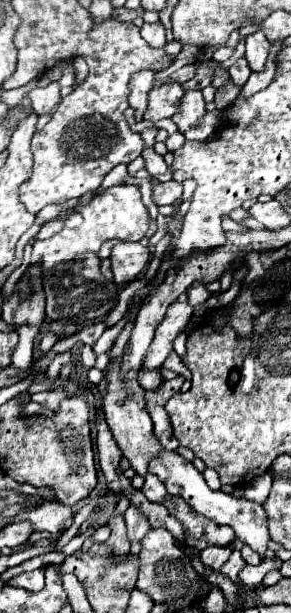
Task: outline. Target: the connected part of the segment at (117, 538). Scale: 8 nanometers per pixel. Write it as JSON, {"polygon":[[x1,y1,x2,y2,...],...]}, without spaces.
{"polygon":[[114,515,108,521,108,527,112,529,112,535,108,539,108,545,114,549,116,561,124,561,128,549,130,549,130,541,126,537,126,523,124,523,124,515]]}

